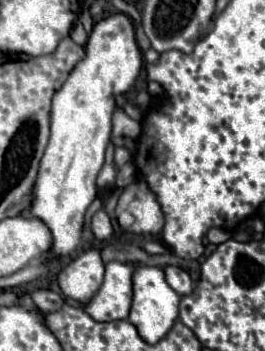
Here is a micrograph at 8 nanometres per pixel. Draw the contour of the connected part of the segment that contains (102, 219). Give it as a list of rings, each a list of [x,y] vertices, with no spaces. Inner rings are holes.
[[[99,209],[93,215],[93,219],[91,219],[91,231],[93,231],[95,239],[109,239],[113,235],[111,217],[105,213],[105,209]]]

